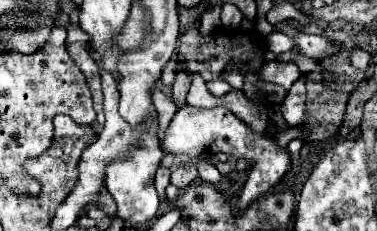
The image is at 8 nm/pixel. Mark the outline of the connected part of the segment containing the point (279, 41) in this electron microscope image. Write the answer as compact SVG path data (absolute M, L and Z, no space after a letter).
M272 31L272 33L268 33L268 35L266 35L266 41L268 41L268 51L272 51L272 53L276 53L276 55L286 53L286 51L290 51L290 49L294 47L292 39L290 39L286 33L282 33L282 31Z

